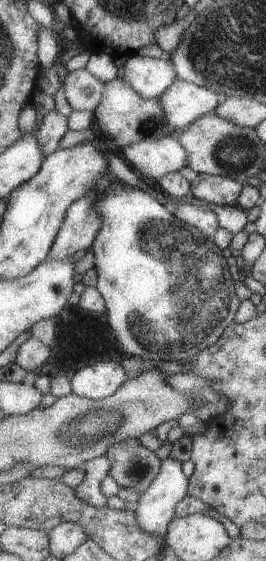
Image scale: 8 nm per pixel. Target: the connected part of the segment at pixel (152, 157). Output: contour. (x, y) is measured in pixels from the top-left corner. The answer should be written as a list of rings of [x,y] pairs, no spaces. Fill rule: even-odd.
[[[176,134],[158,140],[144,139],[122,148],[122,153],[132,168],[156,181],[168,173],[182,170],[188,162],[187,150]]]

